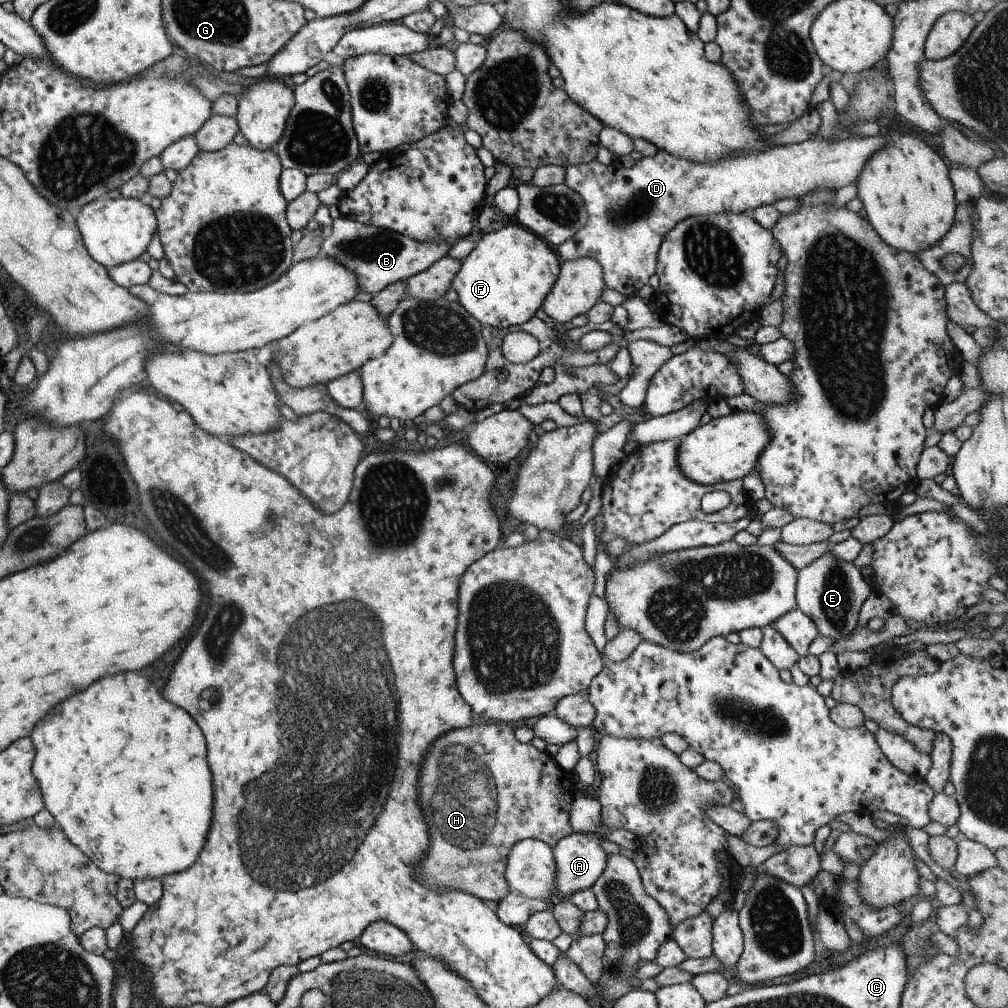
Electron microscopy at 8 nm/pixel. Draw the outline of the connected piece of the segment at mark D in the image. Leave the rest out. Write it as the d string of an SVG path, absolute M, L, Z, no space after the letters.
M817 136L793 145L776 145L763 153L735 153L716 163L708 165L692 163L679 159L664 151L658 151L653 157L642 157L635 165L626 169L616 159L604 166L596 159L588 163L565 168L565 182L576 191L587 208L588 222L573 234L570 240L557 246L556 254L561 262L582 257L596 259L603 268L607 288L634 297L642 286L648 284L650 276L655 274L659 246L667 232L688 217L698 215L719 215L724 213L751 213L761 206L773 205L783 198L801 199L808 193L829 189L840 190L857 180L865 162L880 149L887 139L885 136L854 139L850 136L843 141L830 143Z

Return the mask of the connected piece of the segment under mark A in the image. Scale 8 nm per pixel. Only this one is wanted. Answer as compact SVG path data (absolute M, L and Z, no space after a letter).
M601 822L598 831L594 833L573 832L571 836L566 836L553 847L557 876L555 877L555 896L550 899L551 904L557 900L568 900L576 892L592 889L592 886L598 881L607 864L607 854L599 845L600 840L606 840L605 835L602 834L603 831L608 833Z

